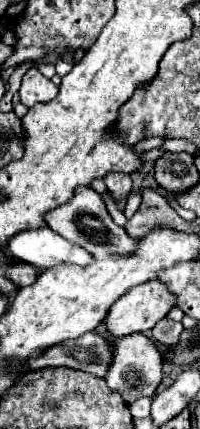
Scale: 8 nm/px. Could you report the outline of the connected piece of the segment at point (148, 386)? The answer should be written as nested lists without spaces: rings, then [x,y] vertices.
[[[101,323],[97,329],[95,329],[97,335],[101,335],[103,339],[111,341],[113,345],[113,359],[111,359],[111,365],[107,369],[107,375],[105,375],[105,381],[107,385],[117,391],[127,403],[133,403],[135,399],[143,397],[143,395],[155,395],[155,389],[157,385],[161,383],[161,353],[157,349],[157,345],[145,337],[143,333],[133,333],[133,335],[125,335],[125,337],[113,337],[105,323]]]

